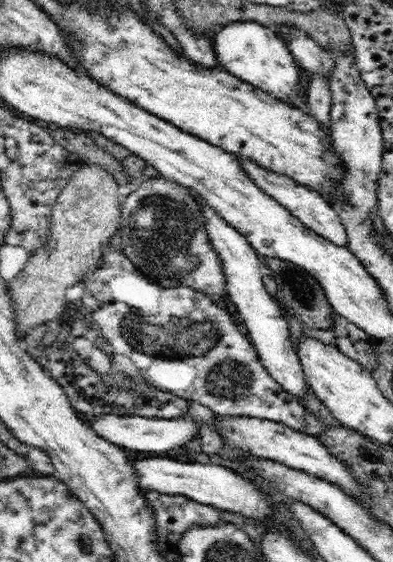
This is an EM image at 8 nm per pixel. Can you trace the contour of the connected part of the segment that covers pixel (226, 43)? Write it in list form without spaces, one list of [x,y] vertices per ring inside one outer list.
[[[249,21],[219,25],[213,31],[213,50],[217,54],[218,67],[225,68],[235,77],[273,94],[277,99],[289,103],[301,87],[301,67],[274,25],[263,26]]]

